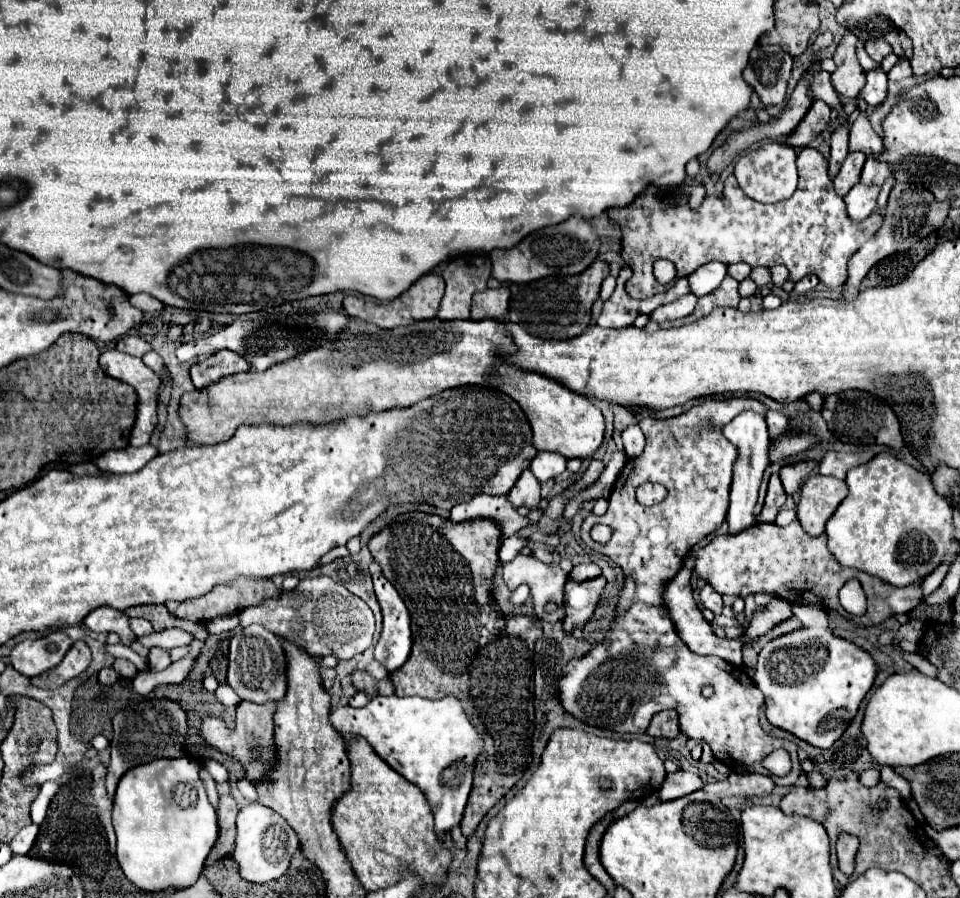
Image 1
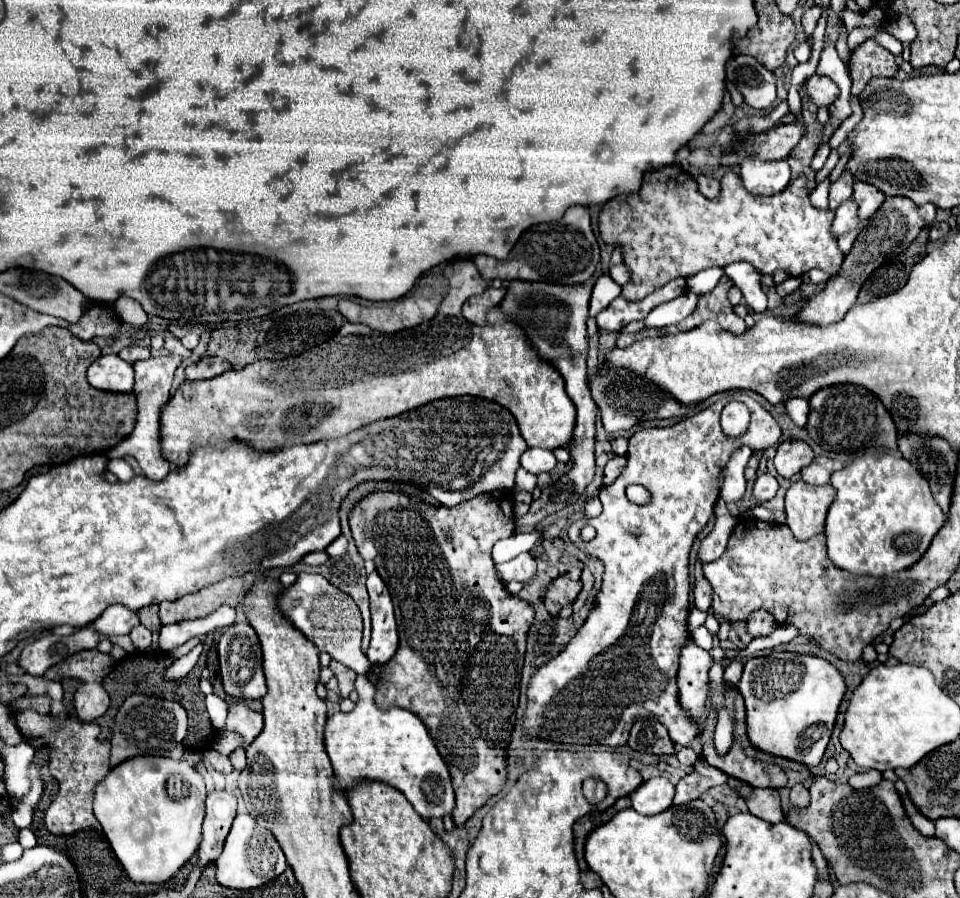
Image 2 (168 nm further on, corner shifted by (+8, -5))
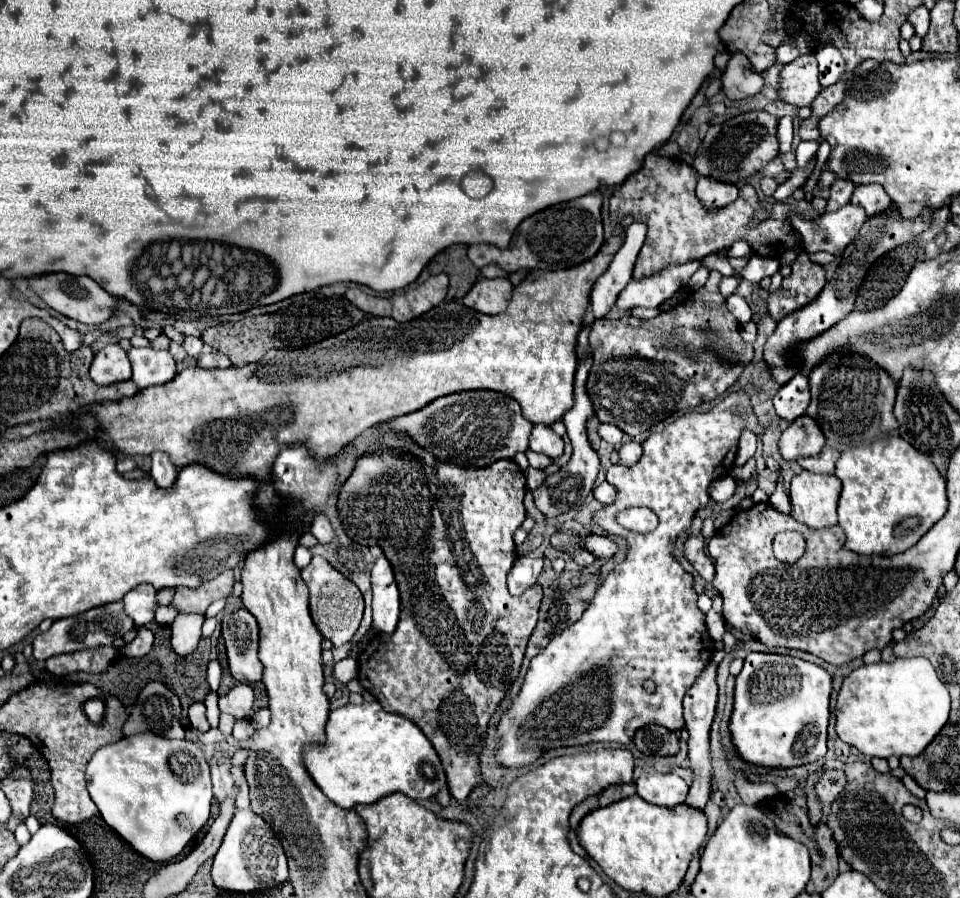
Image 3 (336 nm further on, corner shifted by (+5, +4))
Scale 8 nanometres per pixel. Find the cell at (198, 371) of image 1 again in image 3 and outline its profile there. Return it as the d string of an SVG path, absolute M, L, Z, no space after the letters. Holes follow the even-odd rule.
M222 352L200 354L198 360L196 360L196 364L198 364L200 368L228 368L228 366L232 366L232 362L228 360L228 356L222 354Z

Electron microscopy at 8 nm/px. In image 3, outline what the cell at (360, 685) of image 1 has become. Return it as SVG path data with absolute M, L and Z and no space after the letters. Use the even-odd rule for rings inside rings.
M382 452L382 454L374 454L374 456L364 456L356 462L356 468L352 472L352 476L346 480L346 484L340 490L340 498L338 498L338 512L342 518L342 524L346 528L346 534L350 534L350 538L354 538L356 542L362 544L378 544L384 552L384 556L388 558L388 562L392 564L394 576L396 576L396 584L400 590L400 622L394 634L386 636L386 634L376 634L368 644L368 648L360 654L358 662L360 662L360 674L358 680L360 684L378 700L384 710L390 712L400 712L406 714L406 718L410 718L412 722L416 722L420 726L420 730L428 736L428 740L432 742L432 746L436 748L442 766L446 770L446 778L448 778L448 788L452 798L456 798L458 802L464 802L470 792L482 784L482 776L480 776L480 752L484 748L486 742L486 730L488 730L488 722L492 718L492 714L498 710L502 698L506 696L506 688L516 680L520 666L522 666L522 656L528 644L528 638L536 626L538 620L538 611L543 598L543 589L534 584L528 588L521 597L512 596L506 588L506 576L514 564L514 540L512 534L518 526L522 526L526 512L524 512L524 490L526 490L526 478L520 472L520 468L516 466L514 460L502 460L502 462L494 462L494 466L488 466L486 470L464 470L458 466L442 466L442 462L436 466L436 470L432 470L430 466L422 464L420 460L416 460L410 454L396 454L396 452Z

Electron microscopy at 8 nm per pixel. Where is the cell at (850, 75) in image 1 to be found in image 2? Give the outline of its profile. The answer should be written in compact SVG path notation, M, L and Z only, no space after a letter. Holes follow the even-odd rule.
M811 75L805 81L805 93L807 93L809 103L813 103L817 107L827 107L827 105L831 105L837 99L839 89L837 89L837 85L829 77Z

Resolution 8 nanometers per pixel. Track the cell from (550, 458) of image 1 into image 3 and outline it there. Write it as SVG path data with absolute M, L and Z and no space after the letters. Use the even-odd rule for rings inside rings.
M534 426L530 434L530 450L538 454L546 454L550 458L558 458L564 452L564 442L550 426Z

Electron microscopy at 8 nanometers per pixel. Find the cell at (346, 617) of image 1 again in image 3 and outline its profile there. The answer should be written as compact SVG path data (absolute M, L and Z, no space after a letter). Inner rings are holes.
M314 556L312 562L302 570L302 580L310 590L310 616L322 636L328 638L336 648L350 642L364 614L364 600L358 586L334 570L322 556Z

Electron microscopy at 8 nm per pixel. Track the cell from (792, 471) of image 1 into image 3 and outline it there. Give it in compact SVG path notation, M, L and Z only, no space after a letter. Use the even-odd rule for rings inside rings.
M802 416L782 432L778 448L784 460L798 460L816 456L822 450L824 442L826 438L822 438L818 424L810 416Z

